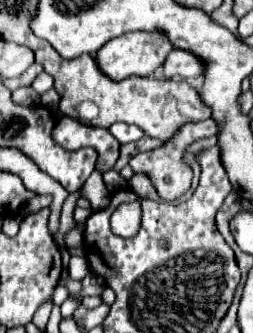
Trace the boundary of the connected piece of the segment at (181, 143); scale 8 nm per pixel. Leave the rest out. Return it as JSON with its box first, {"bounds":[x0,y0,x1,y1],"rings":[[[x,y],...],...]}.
{"bounds":[128,118,218,201],"rings":[[[208,118],[208,121],[200,121],[198,125],[186,125],[184,129],[180,129],[180,137],[176,137],[176,141],[168,141],[168,145],[162,145],[158,149],[134,155],[128,165],[132,167],[134,173],[142,173],[142,175],[150,177],[150,181],[154,183],[154,189],[158,191],[160,199],[164,199],[164,201],[178,199],[182,193],[188,191],[190,181],[192,181],[192,169],[190,169],[188,163],[184,163],[186,147],[192,145],[194,141],[198,141],[198,139],[204,139],[204,137],[216,134],[217,130],[218,125],[216,125],[216,121],[212,118]]]}

